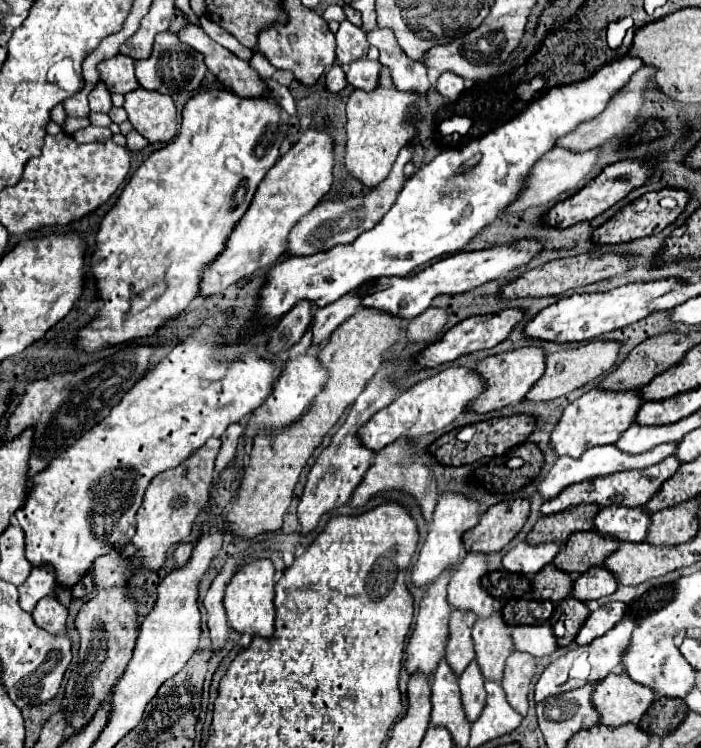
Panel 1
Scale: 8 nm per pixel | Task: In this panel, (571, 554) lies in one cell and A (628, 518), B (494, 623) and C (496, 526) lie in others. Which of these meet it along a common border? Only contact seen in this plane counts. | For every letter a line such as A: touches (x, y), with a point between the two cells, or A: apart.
A: touches (605, 535)
B: apart
C: apart

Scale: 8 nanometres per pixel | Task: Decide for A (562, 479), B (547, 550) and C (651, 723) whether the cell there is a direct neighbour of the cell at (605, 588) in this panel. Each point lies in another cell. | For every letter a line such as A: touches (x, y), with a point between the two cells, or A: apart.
A: apart
B: apart
C: apart

